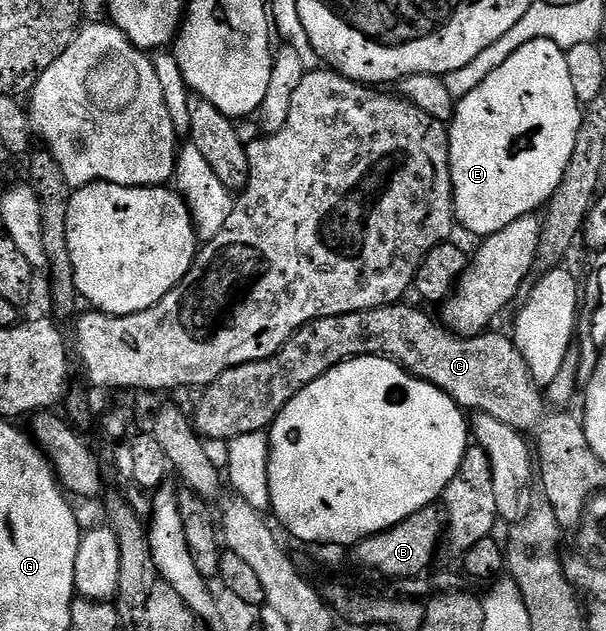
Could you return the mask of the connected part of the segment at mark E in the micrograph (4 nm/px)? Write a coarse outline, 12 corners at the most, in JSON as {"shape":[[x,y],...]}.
{"shape":[[522,45],[452,114],[457,224],[536,215],[582,121],[565,48]]}

